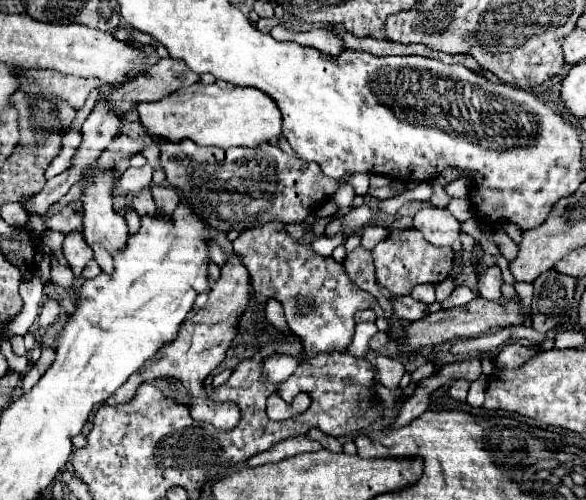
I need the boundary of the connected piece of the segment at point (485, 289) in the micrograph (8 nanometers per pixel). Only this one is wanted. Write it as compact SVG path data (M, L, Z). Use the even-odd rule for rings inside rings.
M492 265L484 276L478 278L478 288L480 288L480 296L486 298L486 300L492 300L492 302L500 302L502 300L502 288L503 278L502 272L497 265Z

